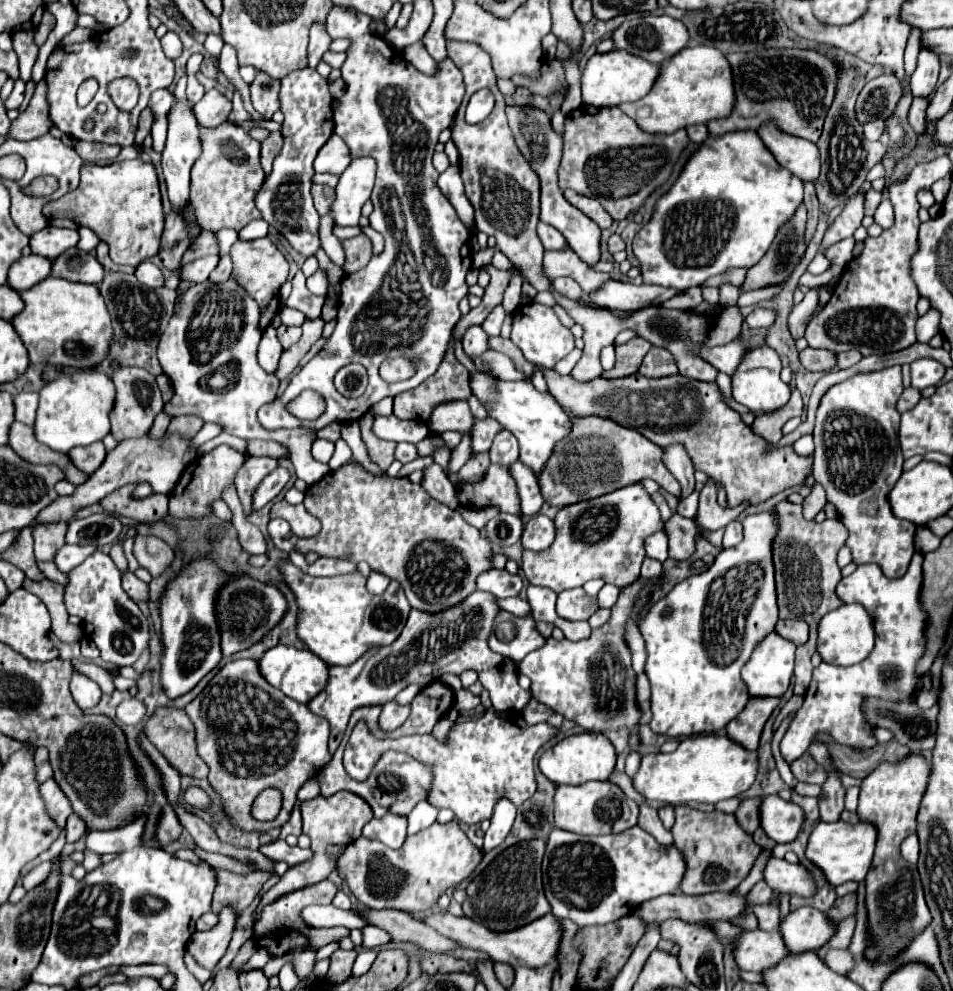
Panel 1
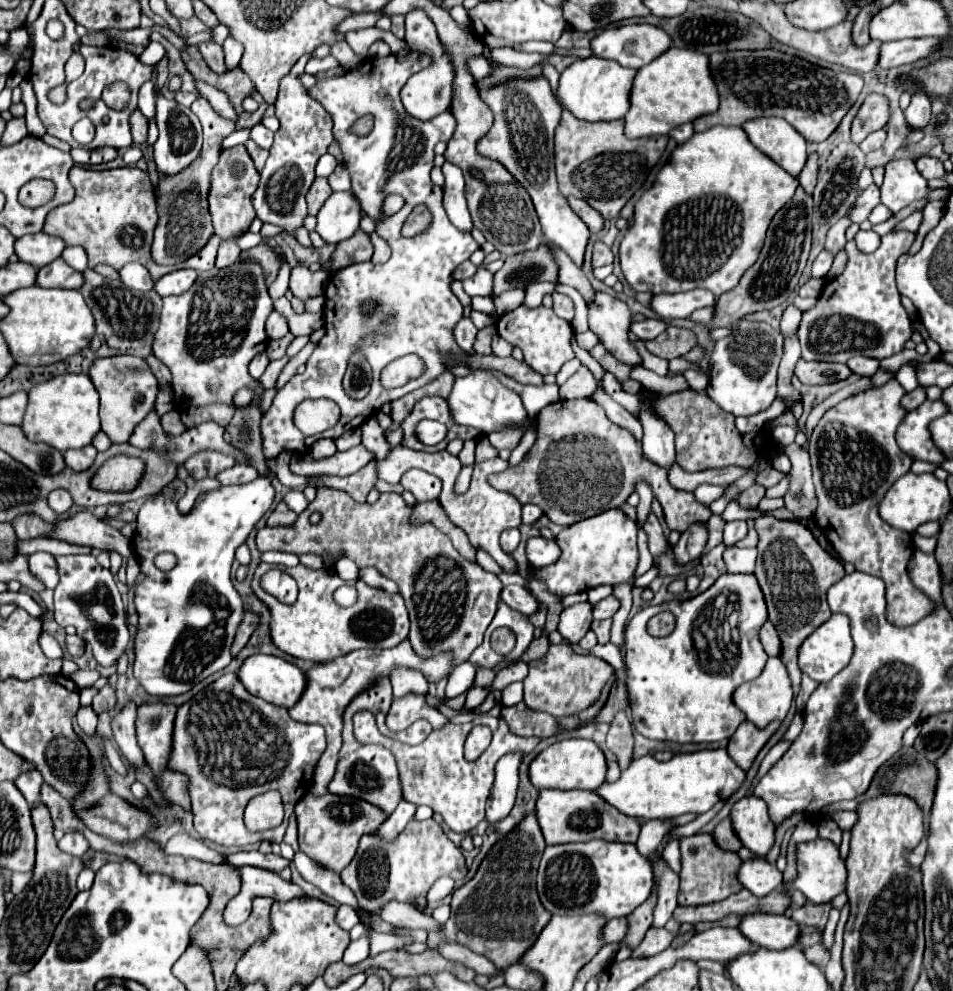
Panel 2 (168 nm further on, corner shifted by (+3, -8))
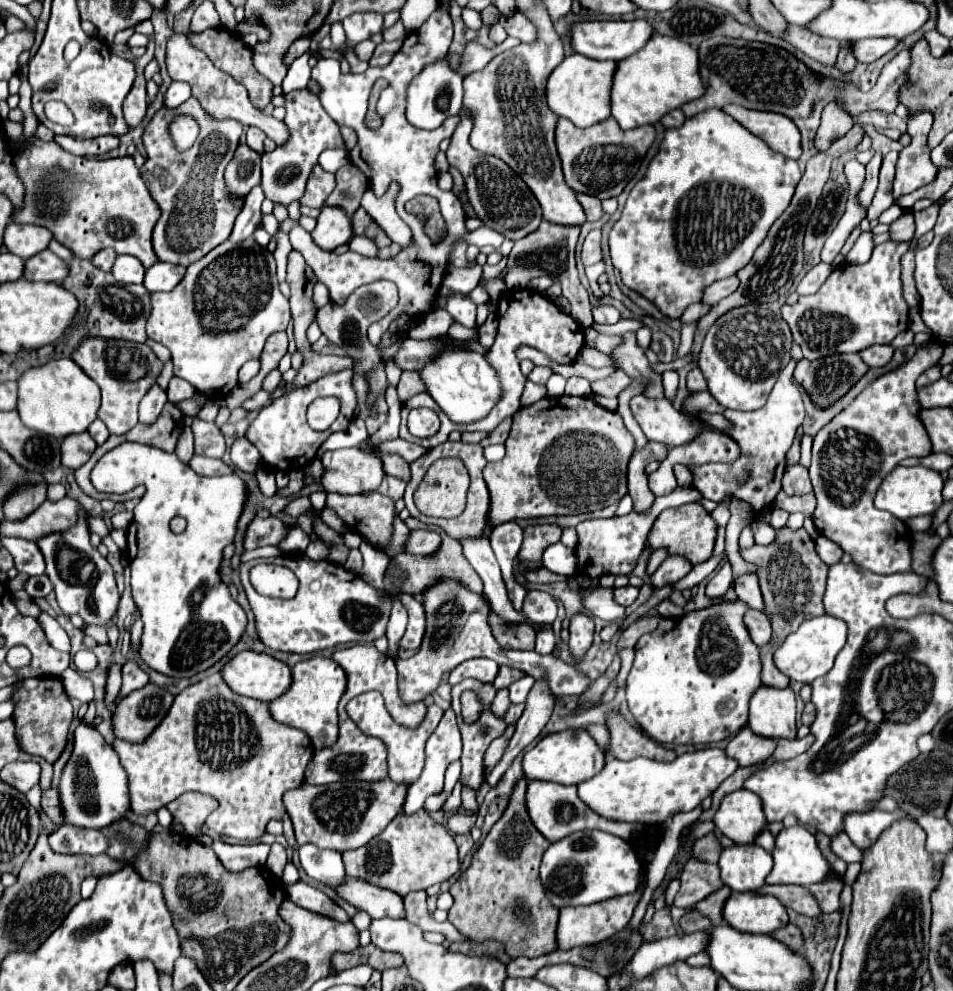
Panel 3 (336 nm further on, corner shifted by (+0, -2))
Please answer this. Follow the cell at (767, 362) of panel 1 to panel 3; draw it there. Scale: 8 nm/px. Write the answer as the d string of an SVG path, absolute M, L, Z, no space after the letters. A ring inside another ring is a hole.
M760 305L734 307L708 329L698 367L712 397L726 409L756 411L764 407L780 371L790 361L792 335L788 323L778 313Z

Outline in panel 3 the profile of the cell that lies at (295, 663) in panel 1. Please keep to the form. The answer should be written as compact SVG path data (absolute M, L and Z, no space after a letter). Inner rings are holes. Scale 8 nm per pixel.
M242 651L222 667L222 679L244 697L272 701L290 683L290 667L266 653Z

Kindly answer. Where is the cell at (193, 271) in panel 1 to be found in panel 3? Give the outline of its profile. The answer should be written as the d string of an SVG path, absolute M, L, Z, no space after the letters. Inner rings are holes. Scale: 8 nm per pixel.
M158 261L150 269L146 269L142 285L150 293L154 293L154 291L172 291L172 287L176 287L176 283L180 283L180 279L184 277L184 271L186 271L184 267L176 267L172 263Z

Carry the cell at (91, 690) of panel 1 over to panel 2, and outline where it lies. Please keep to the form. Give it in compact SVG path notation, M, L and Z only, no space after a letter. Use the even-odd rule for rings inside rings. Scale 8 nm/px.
M81 705L81 707L79 707L79 711L77 711L77 723L79 723L79 727L81 727L87 735L93 735L93 733L95 733L97 713L93 711L91 705Z

